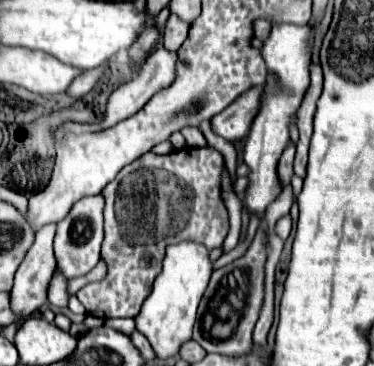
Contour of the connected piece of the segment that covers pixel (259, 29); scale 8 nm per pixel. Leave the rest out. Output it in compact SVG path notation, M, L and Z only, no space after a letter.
M266 20L254 22L254 38L252 38L252 44L254 44L256 48L262 48L262 42L264 42L264 38L268 36L268 30L270 30L270 24L268 24Z

